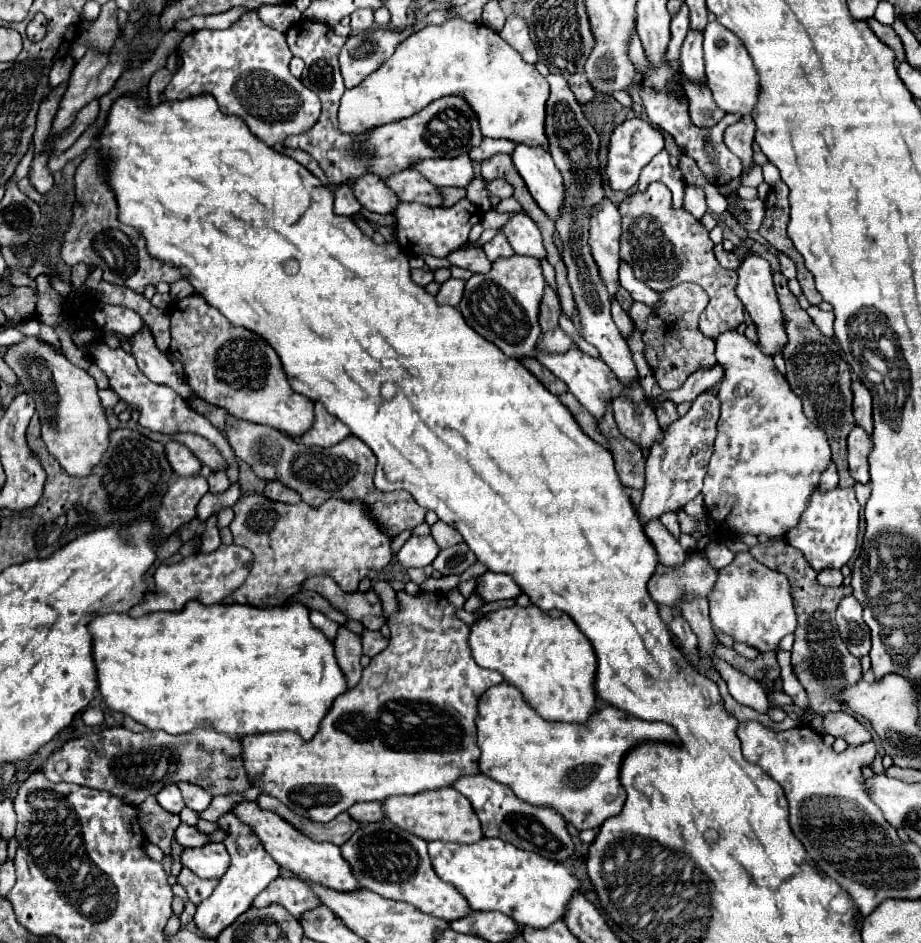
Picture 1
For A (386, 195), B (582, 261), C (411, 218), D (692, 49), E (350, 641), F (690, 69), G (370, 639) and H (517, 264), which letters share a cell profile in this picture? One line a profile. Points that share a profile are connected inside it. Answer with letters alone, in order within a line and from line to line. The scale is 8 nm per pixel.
A
B
C
D F
E
G
H

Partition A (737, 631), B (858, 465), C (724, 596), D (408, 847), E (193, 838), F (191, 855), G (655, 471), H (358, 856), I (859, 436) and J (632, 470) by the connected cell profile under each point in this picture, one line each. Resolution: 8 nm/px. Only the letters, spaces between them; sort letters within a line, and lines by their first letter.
A C
B I
D H
E
F
G
J

